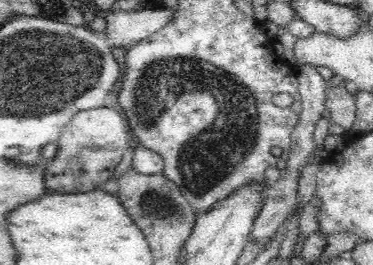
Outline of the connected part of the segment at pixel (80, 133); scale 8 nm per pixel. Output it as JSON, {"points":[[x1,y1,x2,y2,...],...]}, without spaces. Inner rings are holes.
{"points":[[104,106,77,112,61,132,57,141,55,157,48,162,41,163,46,180,46,188,50,190,50,193,64,192,68,194,90,192,96,189,98,184,105,183,113,178,114,168,120,164,124,152,131,144,130,134,128,134,128,128,126,128,126,119,116,109]]}

